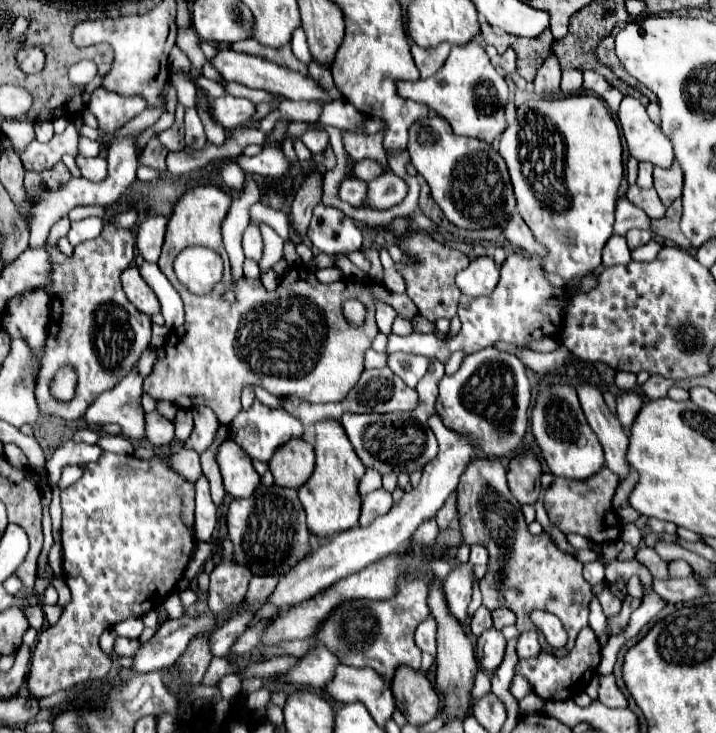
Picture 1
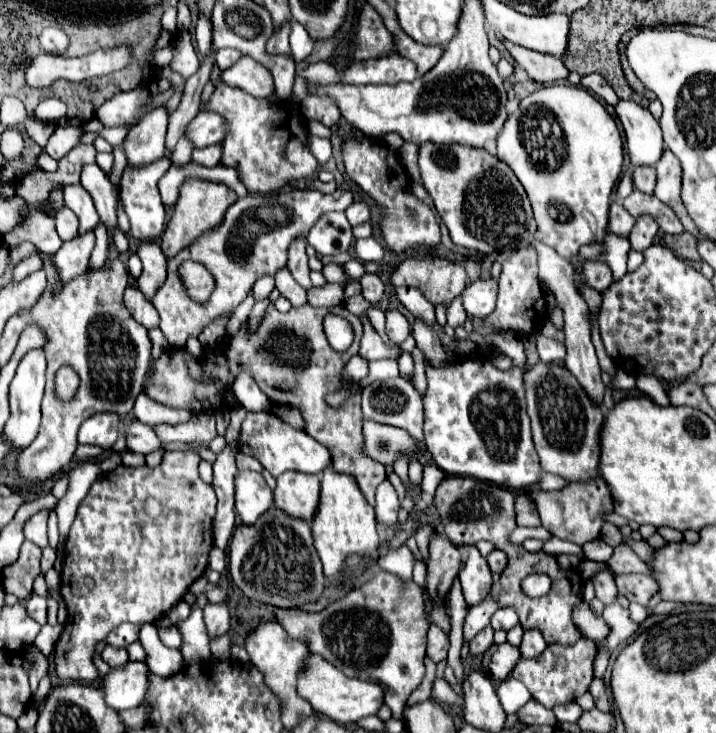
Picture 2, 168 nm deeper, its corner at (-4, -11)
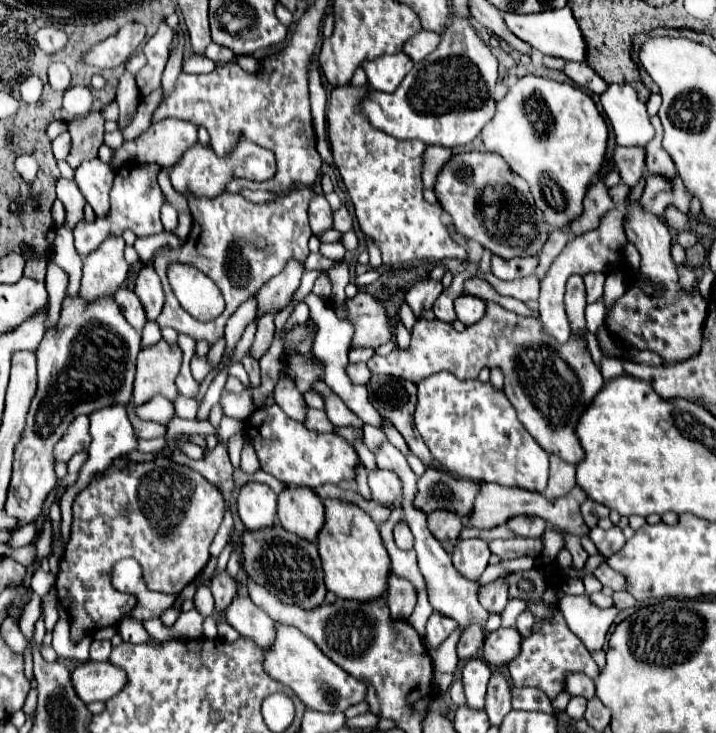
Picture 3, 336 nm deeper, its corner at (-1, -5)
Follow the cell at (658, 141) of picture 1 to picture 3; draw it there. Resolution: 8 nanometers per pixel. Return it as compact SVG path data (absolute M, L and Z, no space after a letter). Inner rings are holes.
M611 84L607 92L601 94L601 104L613 124L619 146L645 148L653 140L655 128L649 120L647 106L629 84Z

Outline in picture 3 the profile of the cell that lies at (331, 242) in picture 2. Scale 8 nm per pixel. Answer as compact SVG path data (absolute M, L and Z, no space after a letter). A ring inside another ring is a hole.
M323 194L313 198L309 204L309 224L315 236L321 236L323 232L333 228L333 208Z

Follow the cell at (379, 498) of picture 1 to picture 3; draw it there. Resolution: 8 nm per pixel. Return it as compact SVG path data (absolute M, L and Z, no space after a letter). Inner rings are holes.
M373 470L369 472L369 488L373 492L373 500L389 506L401 498L401 480L391 470Z

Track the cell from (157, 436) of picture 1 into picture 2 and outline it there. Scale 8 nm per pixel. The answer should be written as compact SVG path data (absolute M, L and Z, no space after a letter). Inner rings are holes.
M132 420L122 428L122 436L126 438L126 450L136 454L150 454L160 448L160 440L154 434L152 426L140 424L138 420Z

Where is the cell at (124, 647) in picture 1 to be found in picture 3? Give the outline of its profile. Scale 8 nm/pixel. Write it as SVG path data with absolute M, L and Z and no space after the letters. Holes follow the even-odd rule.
M95 640L93 644L91 644L91 660L95 660L95 662L101 662L101 660L107 660L109 658L109 654L111 654L111 650L113 650L113 646L111 646L111 642L109 640Z

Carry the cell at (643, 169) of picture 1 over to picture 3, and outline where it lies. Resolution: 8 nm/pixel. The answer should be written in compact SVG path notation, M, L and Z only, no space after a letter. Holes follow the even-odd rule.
M617 146L615 166L619 168L621 180L633 188L643 178L643 172L645 172L645 150L635 146L633 148Z

